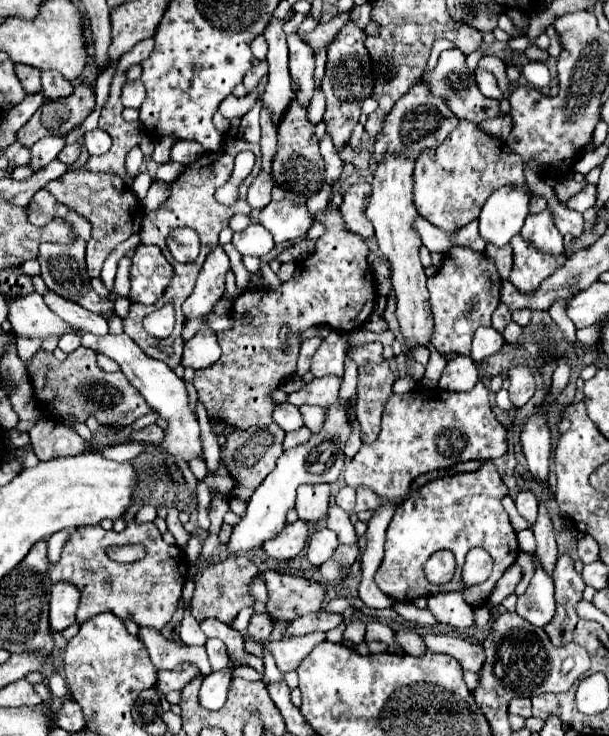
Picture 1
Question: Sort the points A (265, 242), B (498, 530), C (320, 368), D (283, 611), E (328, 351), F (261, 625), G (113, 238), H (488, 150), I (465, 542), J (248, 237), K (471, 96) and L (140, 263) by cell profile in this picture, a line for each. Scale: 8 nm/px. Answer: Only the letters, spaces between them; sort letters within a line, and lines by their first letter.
A J
B I
C E
D
F
G
H
K
L

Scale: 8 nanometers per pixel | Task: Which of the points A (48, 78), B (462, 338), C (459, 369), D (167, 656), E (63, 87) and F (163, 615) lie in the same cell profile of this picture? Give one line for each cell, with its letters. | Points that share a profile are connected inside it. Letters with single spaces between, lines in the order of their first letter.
A E
B
C
D
F

